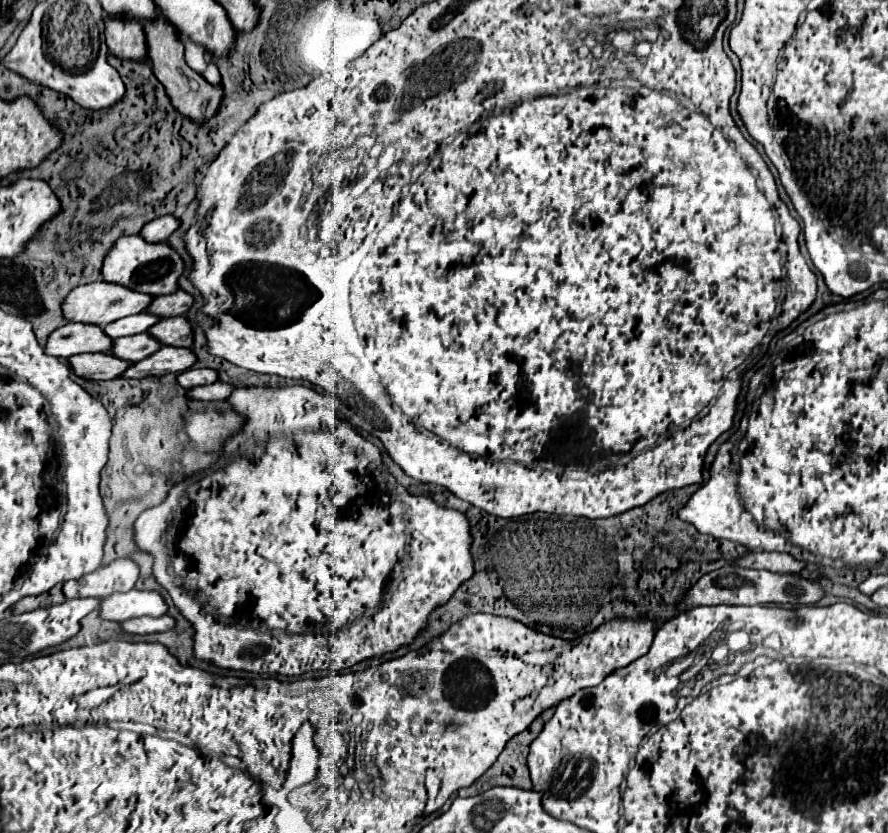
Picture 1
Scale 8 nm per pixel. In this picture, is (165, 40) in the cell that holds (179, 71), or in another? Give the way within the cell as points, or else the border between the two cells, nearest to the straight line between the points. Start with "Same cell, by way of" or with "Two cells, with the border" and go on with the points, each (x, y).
Same cell, by way of (172, 59)

